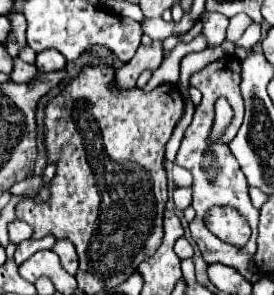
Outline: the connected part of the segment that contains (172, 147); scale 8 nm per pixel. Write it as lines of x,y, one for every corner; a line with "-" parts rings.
185,102
185,110
183,112
183,116
181,120
176,125
172,136
165,147
165,159
171,162
174,162
177,152
179,150
182,138
184,136
184,132
187,127
190,125
193,115
195,112
195,106
191,106
191,104
187,104

